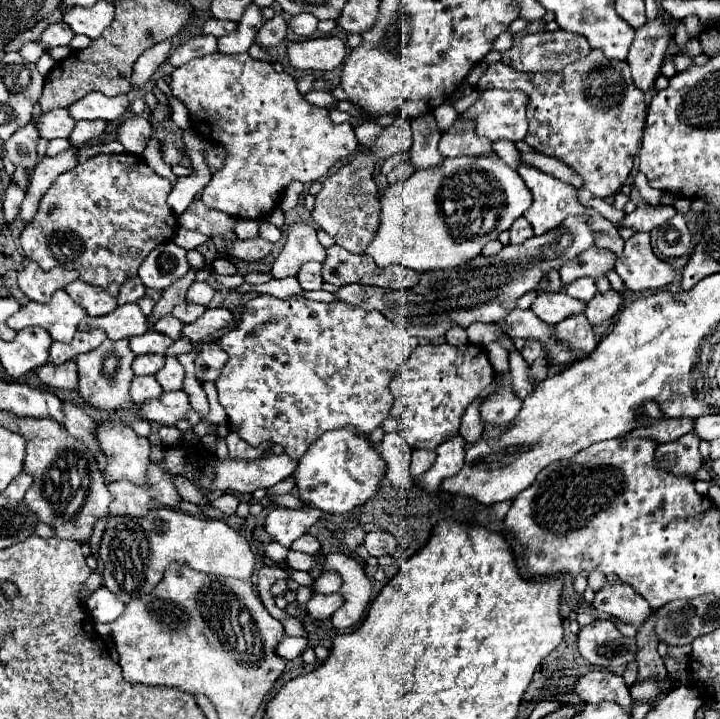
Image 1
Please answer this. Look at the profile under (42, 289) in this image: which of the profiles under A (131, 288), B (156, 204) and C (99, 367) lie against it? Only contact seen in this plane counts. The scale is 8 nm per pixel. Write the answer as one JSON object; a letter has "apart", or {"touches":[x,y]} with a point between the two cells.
{"A":"apart","B":{"touches":[54,267]},"C":"apart"}

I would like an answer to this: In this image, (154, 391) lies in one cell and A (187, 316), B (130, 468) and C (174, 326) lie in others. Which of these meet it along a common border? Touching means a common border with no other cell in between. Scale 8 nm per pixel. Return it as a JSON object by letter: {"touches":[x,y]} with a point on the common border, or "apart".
{"A":"apart","B":"apart","C":"apart"}

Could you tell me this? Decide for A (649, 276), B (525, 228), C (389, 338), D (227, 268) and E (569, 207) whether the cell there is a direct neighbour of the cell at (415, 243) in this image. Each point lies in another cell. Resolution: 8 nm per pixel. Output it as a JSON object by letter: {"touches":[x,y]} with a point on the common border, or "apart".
{"A":"apart","B":{"touches":[514,221]},"C":"apart","D":"apart","E":{"touches":[528,190]}}

